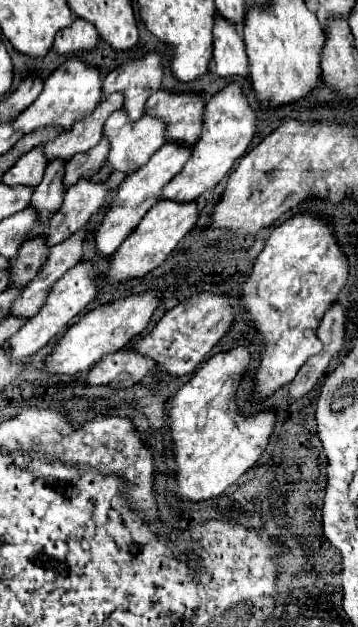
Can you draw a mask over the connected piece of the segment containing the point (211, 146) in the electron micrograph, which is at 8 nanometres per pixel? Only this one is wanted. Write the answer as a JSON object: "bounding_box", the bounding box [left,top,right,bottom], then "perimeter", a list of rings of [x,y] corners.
{"bounding_box":[158,83,256,203],"perimeter":[[[230,83],[220,93],[216,93],[210,99],[210,103],[204,107],[202,131],[198,135],[198,141],[192,147],[192,155],[182,167],[182,171],[162,189],[158,199],[190,203],[190,201],[196,201],[204,191],[216,187],[228,175],[234,163],[246,153],[248,145],[252,143],[254,131],[256,131],[254,111],[250,109],[242,89],[236,83]]]}

